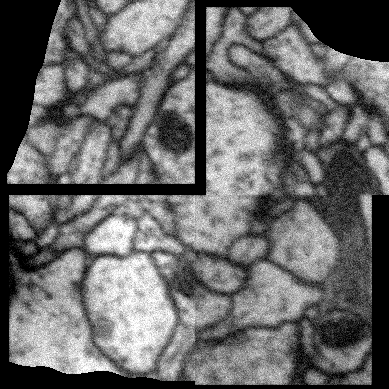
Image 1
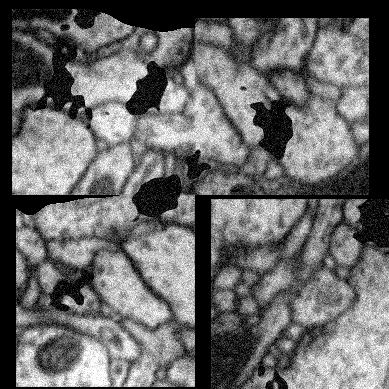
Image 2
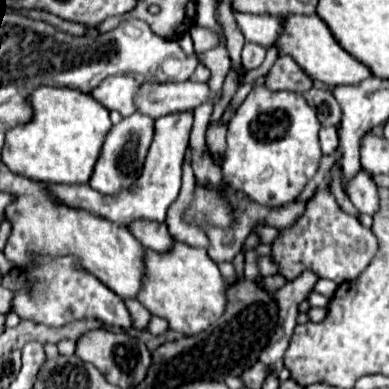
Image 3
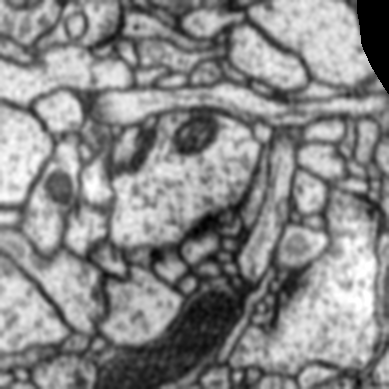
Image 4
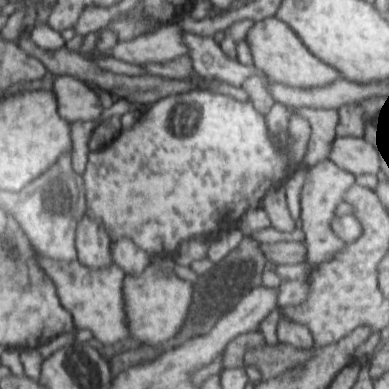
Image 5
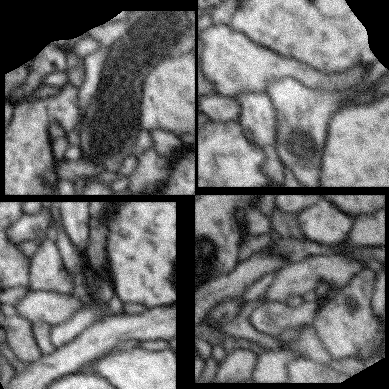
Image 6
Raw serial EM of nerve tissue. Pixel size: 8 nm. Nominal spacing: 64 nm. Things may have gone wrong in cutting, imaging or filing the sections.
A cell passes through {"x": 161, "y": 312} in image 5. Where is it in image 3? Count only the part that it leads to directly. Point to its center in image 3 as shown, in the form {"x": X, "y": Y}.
{"x": 186, "y": 288}

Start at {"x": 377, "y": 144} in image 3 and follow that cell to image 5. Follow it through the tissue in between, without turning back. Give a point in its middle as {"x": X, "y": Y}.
{"x": 355, "y": 156}

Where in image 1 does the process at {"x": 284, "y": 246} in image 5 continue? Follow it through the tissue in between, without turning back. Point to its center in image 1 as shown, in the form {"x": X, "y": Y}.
{"x": 336, "y": 121}

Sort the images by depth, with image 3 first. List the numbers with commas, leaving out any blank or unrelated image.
3, 2, 4, 6, 1, 5

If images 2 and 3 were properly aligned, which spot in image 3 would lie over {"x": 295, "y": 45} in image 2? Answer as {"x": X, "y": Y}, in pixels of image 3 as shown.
{"x": 162, "y": 200}

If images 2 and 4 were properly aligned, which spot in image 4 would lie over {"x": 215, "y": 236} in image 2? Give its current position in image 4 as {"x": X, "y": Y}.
{"x": 174, "y": 208}

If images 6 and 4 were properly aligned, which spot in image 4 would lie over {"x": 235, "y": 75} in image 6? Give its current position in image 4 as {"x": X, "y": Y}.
{"x": 89, "y": 285}

